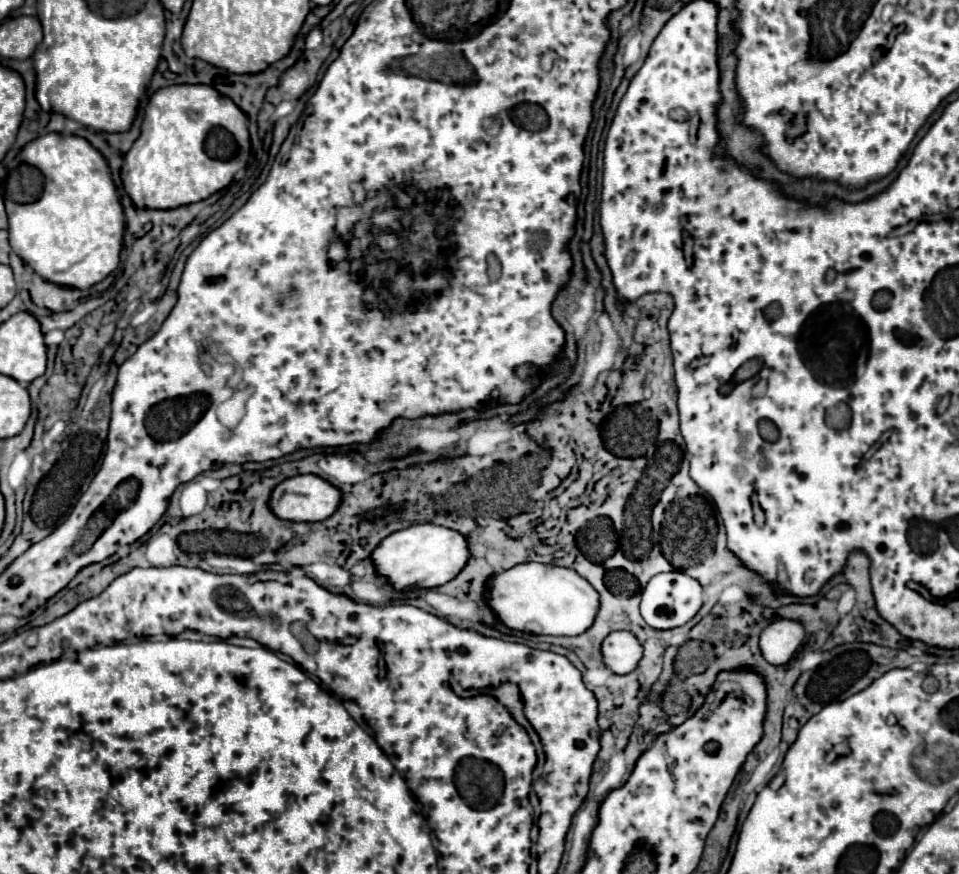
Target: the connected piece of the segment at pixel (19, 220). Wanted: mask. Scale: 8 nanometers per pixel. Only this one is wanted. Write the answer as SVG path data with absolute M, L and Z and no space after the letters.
M48 133L30 141L16 157L4 185L8 213L8 241L12 251L46 281L76 289L88 289L110 275L120 261L124 213L112 183L106 159L84 137Z

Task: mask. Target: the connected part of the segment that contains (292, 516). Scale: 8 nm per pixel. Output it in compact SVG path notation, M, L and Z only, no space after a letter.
M296 475L274 487L268 507L282 521L316 523L316 521L328 519L336 511L338 503L340 503L340 491L336 487L332 487L328 481L324 481L316 475Z

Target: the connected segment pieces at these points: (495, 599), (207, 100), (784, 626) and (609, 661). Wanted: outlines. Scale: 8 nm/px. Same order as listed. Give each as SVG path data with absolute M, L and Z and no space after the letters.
M522 563L492 575L484 585L484 599L508 629L534 635L580 635L598 611L598 593L586 579L576 571L542 563Z
M210 85L158 89L146 107L142 133L124 155L122 183L136 207L174 209L224 189L250 155L246 115Z
M778 619L770 623L760 635L760 649L768 663L784 665L800 649L806 631L800 621Z
M614 631L602 641L602 661L604 665L618 673L630 673L638 665L638 659L642 657L642 647L630 631Z

